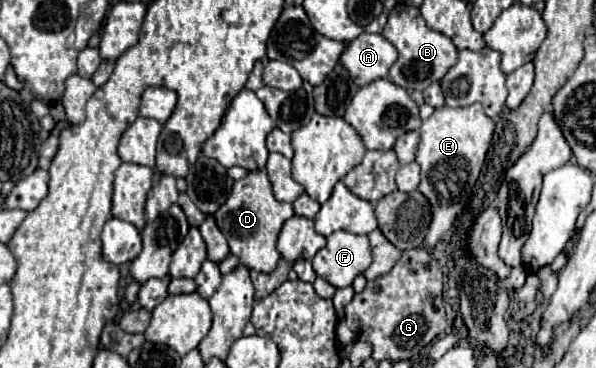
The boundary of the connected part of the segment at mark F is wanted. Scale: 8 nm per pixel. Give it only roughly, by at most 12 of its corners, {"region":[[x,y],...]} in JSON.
{"region":[[334,232],[316,252],[314,272],[334,288],[372,264],[366,236]]}

